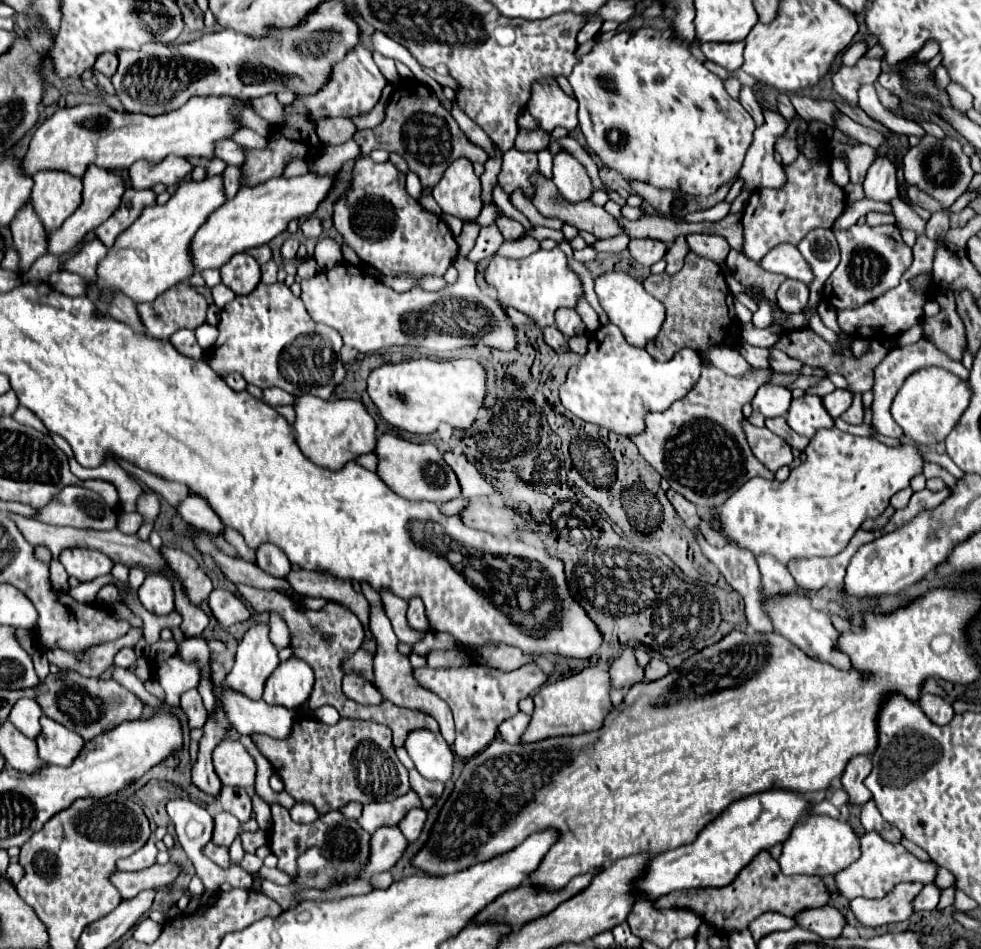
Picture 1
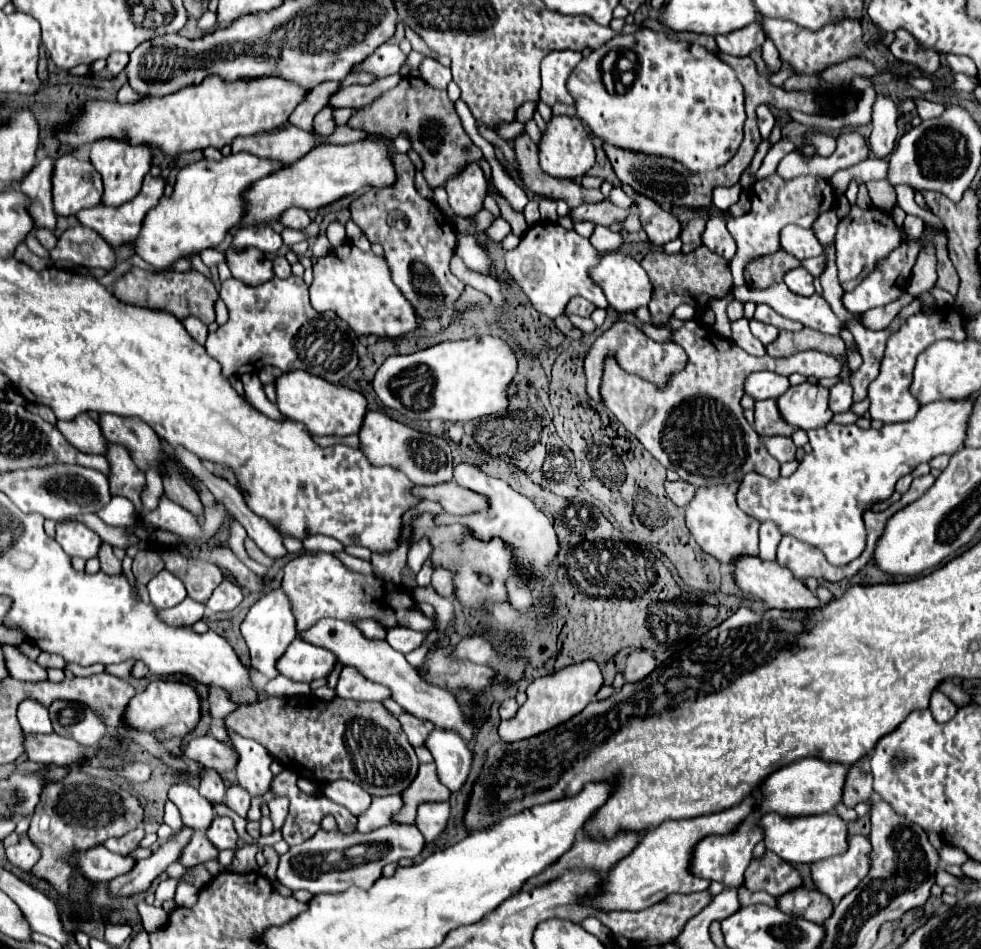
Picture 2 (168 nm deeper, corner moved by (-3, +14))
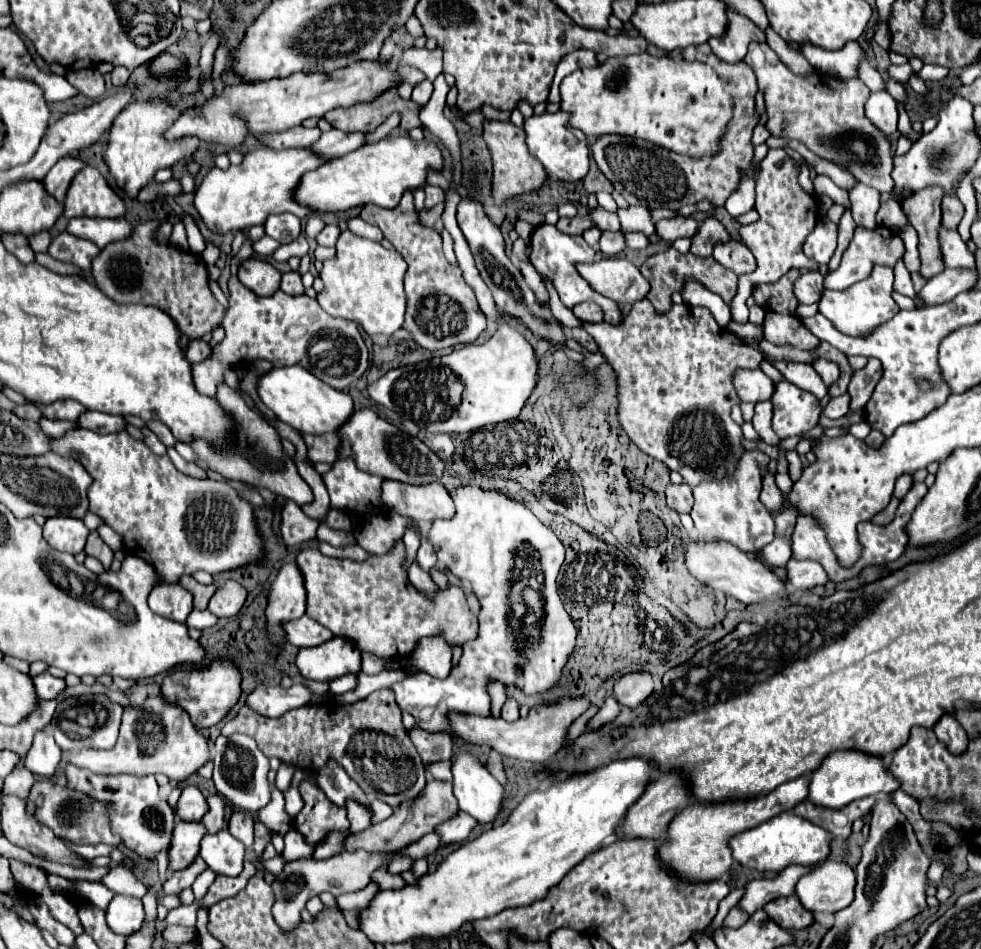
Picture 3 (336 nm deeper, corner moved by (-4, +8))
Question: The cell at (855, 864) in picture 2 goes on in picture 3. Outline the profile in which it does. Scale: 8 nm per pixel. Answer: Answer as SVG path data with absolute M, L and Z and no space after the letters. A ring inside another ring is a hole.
M826 861L796 883L800 903L812 913L836 913L854 899L856 875L844 861Z

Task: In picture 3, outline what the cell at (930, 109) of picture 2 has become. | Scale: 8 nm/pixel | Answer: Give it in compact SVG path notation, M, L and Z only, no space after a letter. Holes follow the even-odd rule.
M886 81L886 91L888 91L896 101L906 103L906 91L904 91L904 87L902 87L900 83L896 83L896 81Z

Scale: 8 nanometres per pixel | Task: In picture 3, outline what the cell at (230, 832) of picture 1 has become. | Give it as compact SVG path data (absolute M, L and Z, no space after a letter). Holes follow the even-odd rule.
M224 829L216 835L204 835L200 843L200 857L216 875L236 877L242 871L244 847Z

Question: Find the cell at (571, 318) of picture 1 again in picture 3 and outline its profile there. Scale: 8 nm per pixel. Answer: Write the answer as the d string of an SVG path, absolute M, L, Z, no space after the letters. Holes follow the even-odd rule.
M578 303L574 309L574 315L582 321L602 321L602 309L596 303Z

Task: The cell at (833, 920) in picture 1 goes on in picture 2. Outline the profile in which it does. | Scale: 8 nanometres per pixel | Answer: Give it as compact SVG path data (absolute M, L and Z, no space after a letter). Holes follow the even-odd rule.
M805 887L793 889L777 899L779 909L787 915L803 917L813 923L825 923L833 913L833 903L829 897L823 897L819 891L809 891Z

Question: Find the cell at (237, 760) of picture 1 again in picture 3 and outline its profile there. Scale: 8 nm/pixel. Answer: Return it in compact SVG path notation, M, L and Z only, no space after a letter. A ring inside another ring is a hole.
M162 695L148 697L142 705L130 703L124 707L120 737L114 749L96 751L82 749L78 753L64 753L64 761L102 775L132 773L132 775L156 775L164 773L174 781L184 781L188 775L196 773L210 759L208 743L202 733L192 725L190 715L176 703L168 703Z

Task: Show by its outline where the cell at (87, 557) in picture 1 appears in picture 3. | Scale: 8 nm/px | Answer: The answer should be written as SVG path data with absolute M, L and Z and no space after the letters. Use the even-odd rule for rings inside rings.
M68 517L46 519L42 529L44 529L44 539L56 551L66 551L72 555L84 551L86 537L90 533L82 523L82 519L68 519Z

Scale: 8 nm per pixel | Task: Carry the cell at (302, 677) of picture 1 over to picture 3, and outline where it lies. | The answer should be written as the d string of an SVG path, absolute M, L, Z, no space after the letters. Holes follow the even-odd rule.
M336 637L328 643L300 649L296 667L302 677L312 681L332 681L348 673L360 673L362 655L358 647L352 647L350 639Z

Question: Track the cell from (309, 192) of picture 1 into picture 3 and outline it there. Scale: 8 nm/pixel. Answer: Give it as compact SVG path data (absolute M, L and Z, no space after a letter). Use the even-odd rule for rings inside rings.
M388 135L378 143L364 145L304 175L296 199L314 211L346 211L368 203L392 209L400 203L404 191L414 191L426 185L428 171L442 173L442 169L444 157L434 139L424 137L422 141L414 141L408 135Z

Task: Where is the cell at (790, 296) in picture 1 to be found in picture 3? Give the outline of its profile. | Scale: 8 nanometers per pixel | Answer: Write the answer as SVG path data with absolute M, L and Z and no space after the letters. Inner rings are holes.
M804 273L800 275L800 279L794 283L794 293L798 297L800 303L806 303L806 305L812 305L812 303L818 303L822 293L824 293L824 275L822 273Z

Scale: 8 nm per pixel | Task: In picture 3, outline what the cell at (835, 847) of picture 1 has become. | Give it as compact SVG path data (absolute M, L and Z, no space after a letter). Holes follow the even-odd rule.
M792 811L788 813L780 813L778 817L766 821L764 825L758 825L750 831L738 833L734 835L734 839L728 841L728 847L734 855L734 861L738 861L742 867L746 869L754 869L754 871L772 871L778 873L788 865L816 865L820 861L824 861L830 855L830 843L832 843L834 835L828 833L826 829L796 817Z

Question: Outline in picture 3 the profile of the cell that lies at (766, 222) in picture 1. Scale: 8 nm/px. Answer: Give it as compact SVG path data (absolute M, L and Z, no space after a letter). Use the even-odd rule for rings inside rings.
M770 149L768 155L760 161L756 181L756 211L760 213L760 219L740 229L746 247L754 253L758 261L758 269L750 275L738 277L738 295L732 301L732 319L738 323L748 321L749 308L746 307L746 299L752 295L754 283L776 283L790 269L802 267L808 271L820 269L820 265L808 259L802 251L808 233L812 233L818 221L818 203L814 195L808 195L806 191L800 189L796 175L798 171L794 167L794 161L784 151L774 153L774 149Z

